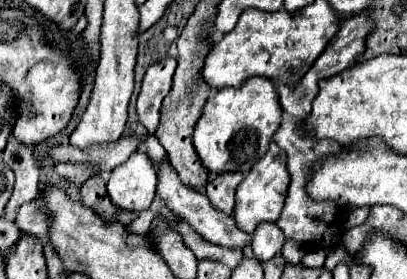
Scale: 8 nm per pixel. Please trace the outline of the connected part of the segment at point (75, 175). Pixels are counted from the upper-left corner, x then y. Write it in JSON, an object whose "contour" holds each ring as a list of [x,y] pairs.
{"contour":[[[56,164],[56,172],[60,176],[64,176],[72,186],[80,188],[92,174],[94,170],[88,166],[88,164],[82,164],[82,166],[72,166],[72,164]]]}

